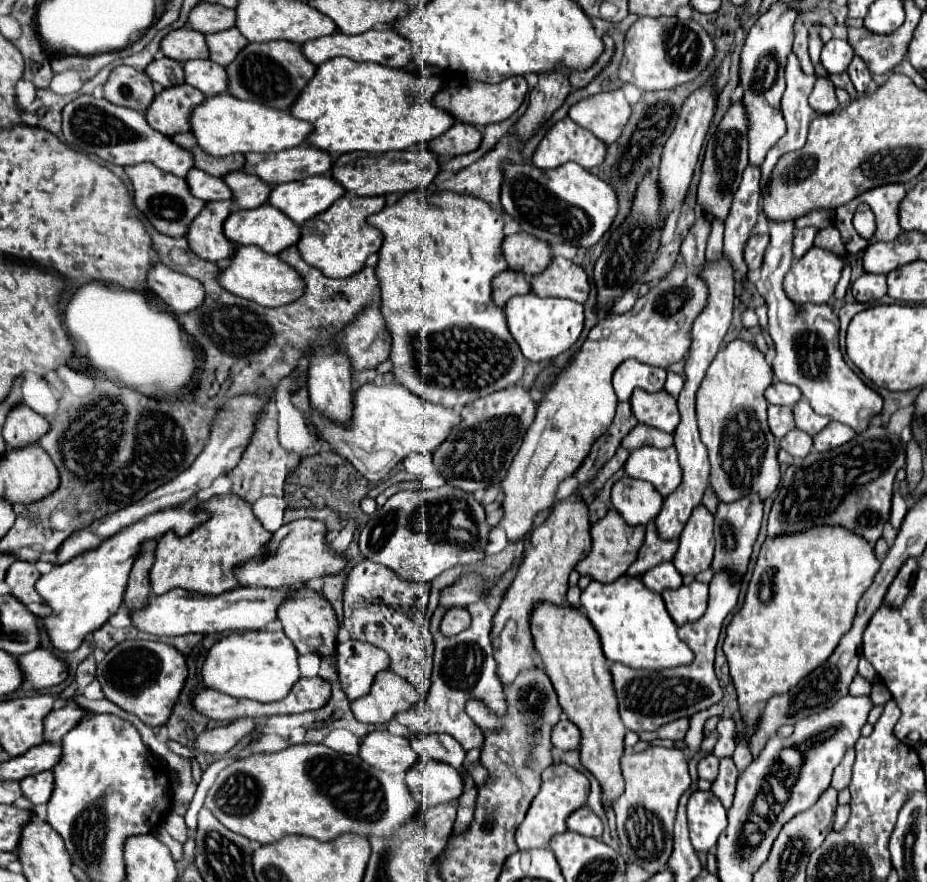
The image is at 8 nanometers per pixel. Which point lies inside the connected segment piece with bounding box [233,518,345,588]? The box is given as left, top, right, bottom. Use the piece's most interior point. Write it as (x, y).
(302, 554)

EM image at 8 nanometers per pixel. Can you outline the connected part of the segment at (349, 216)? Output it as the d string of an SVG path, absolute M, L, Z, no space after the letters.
M345 194L335 204L331 204L325 212L317 214L315 218L307 220L301 226L301 238L297 242L301 258L319 268L329 278L347 278L363 268L363 262L369 254L379 252L383 234L365 224L367 216L377 214L385 206L385 196L373 196L373 198L359 198Z

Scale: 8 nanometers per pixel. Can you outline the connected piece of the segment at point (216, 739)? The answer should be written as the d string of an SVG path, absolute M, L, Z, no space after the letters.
M239 718L231 722L229 726L219 726L219 728L203 732L197 738L197 748L203 752L211 752L211 754L225 754L253 728L255 728L253 718Z

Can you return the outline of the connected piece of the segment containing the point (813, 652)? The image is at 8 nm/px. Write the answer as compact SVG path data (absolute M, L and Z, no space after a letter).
M811 528L799 536L765 540L745 602L727 626L723 642L745 732L755 728L759 704L795 688L833 654L879 566L873 548L845 528Z

